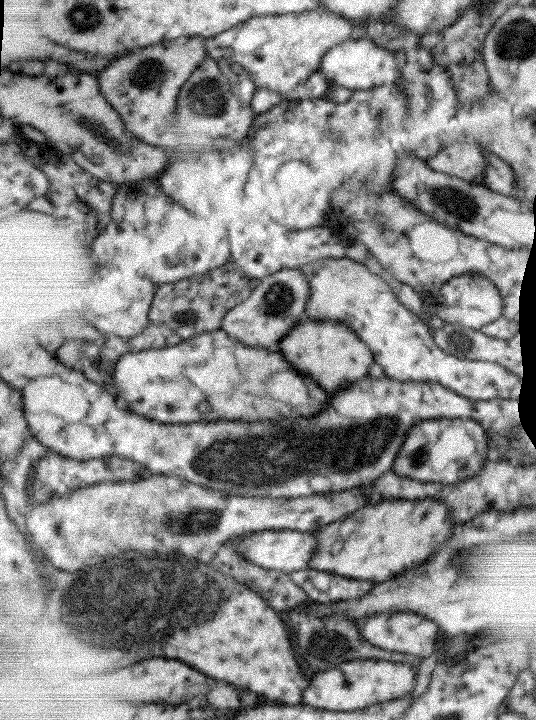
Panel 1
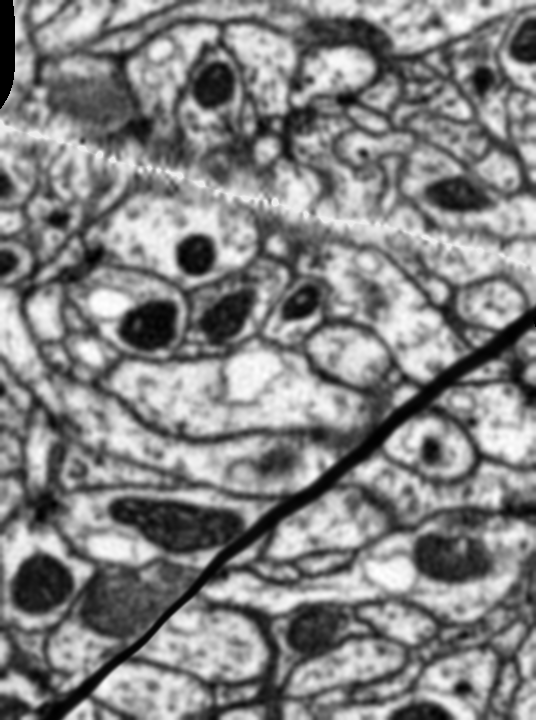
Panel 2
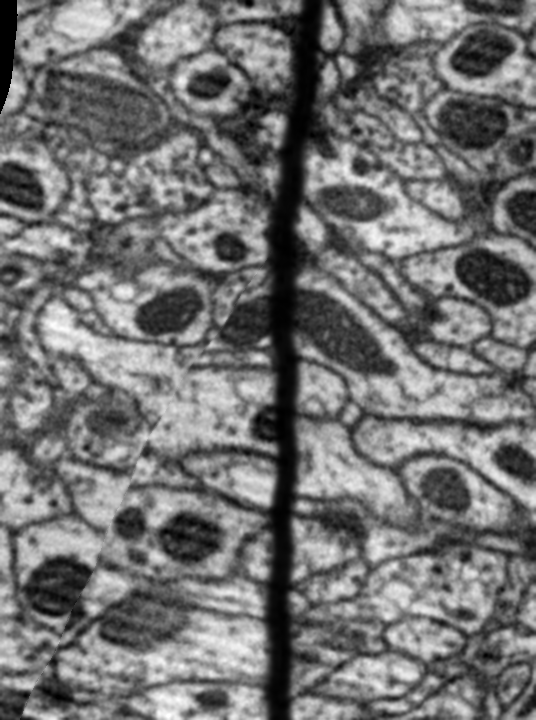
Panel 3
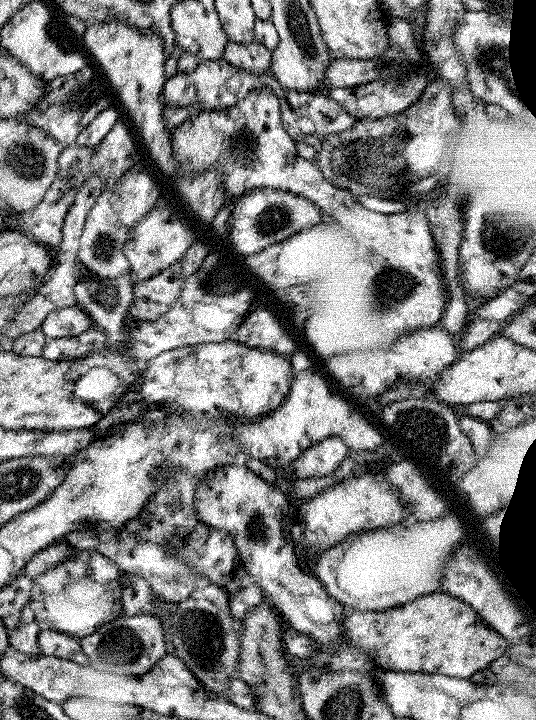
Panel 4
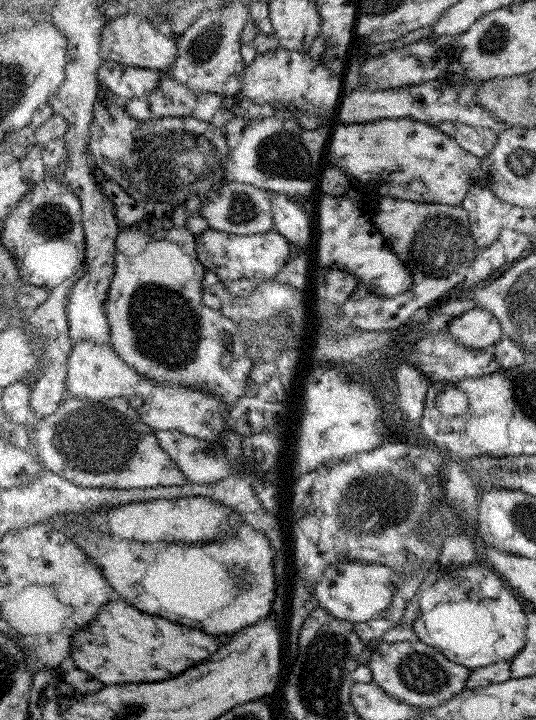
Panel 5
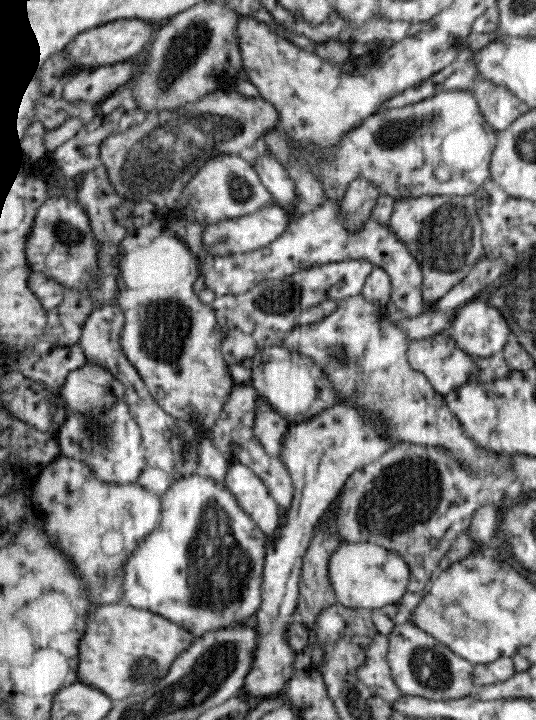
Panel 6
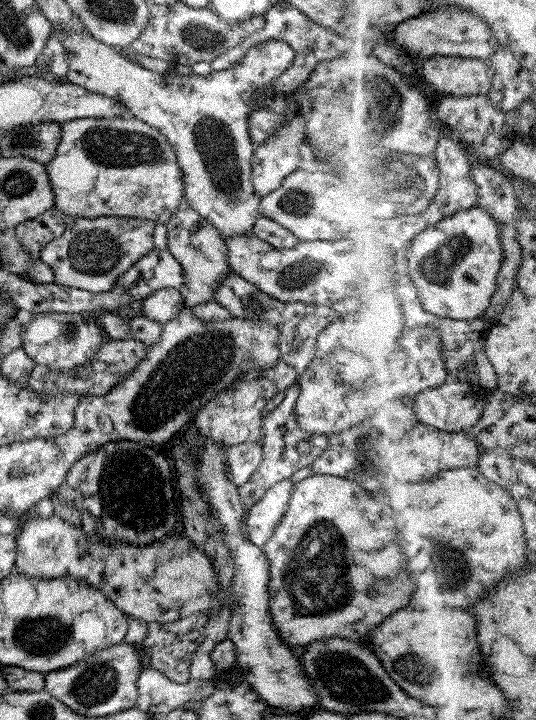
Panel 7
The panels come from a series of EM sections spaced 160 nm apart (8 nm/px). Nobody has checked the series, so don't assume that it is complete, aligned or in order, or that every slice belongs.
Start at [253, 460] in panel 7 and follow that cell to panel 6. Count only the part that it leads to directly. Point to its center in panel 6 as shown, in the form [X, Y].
[270, 427]

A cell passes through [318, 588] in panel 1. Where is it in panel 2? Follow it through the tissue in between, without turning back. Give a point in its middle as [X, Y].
[322, 564]

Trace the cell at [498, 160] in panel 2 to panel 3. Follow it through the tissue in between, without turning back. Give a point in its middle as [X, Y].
[441, 196]

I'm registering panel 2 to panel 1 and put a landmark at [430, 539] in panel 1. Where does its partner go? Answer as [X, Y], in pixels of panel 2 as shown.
[406, 524]

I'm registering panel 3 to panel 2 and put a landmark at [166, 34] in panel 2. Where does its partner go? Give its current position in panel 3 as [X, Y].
[159, 38]

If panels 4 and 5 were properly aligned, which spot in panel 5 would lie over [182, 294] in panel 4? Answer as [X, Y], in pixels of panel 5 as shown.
[349, 297]

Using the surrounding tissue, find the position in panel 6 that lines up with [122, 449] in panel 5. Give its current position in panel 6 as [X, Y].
[113, 437]

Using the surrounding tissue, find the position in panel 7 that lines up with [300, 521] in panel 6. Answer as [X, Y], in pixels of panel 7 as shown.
[235, 527]

